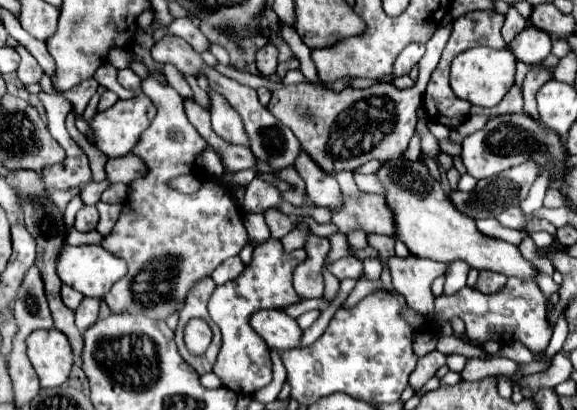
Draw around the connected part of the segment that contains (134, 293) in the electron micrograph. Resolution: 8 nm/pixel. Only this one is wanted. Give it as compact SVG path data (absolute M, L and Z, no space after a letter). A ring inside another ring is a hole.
M151 71L151 77L143 79L141 83L141 91L149 95L151 101L157 105L157 115L153 123L141 135L139 143L133 147L133 153L141 157L143 163L147 165L147 175L129 183L129 197L127 203L123 205L119 221L115 223L113 231L101 241L101 245L109 253L125 259L125 263L129 265L129 273L111 287L111 291L105 295L105 303L113 313L131 313L131 315L141 313L151 319L167 319L169 315L181 311L187 293L197 281L209 277L215 271L215 267L221 265L227 257L239 255L239 251L249 243L249 238L243 225L243 213L239 211L233 193L227 189L227 185L221 179L201 177L199 191L191 195L179 193L169 185L171 179L189 173L185 171L185 167L197 167L195 159L207 149L207 141L189 123L183 111L181 95L173 87L169 87L161 71Z

